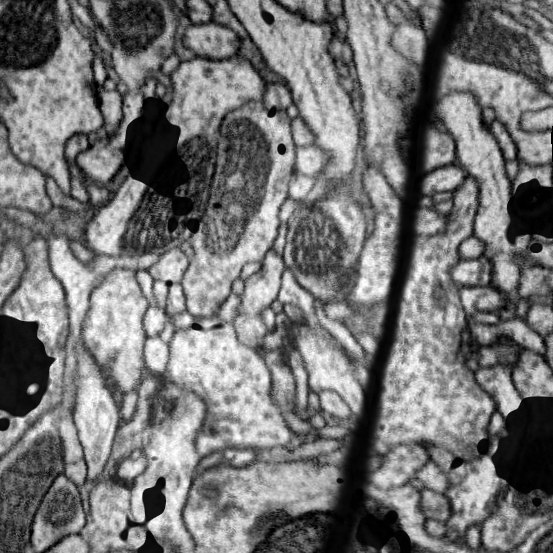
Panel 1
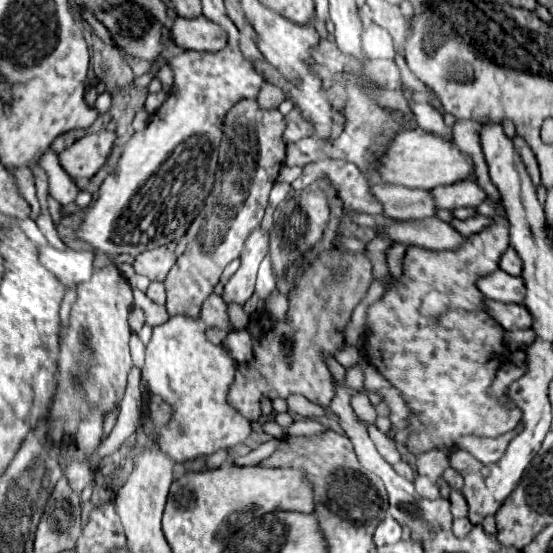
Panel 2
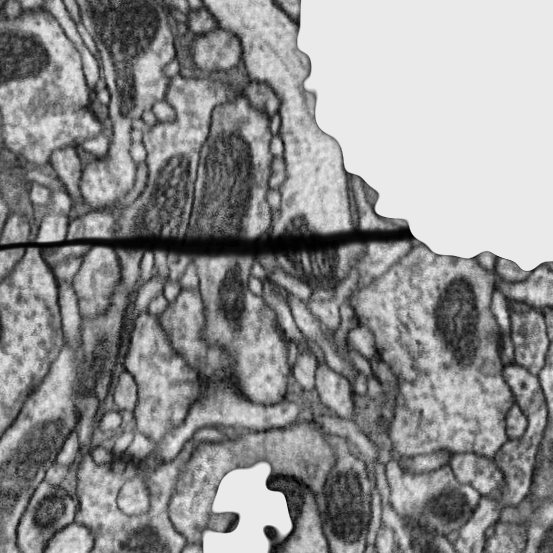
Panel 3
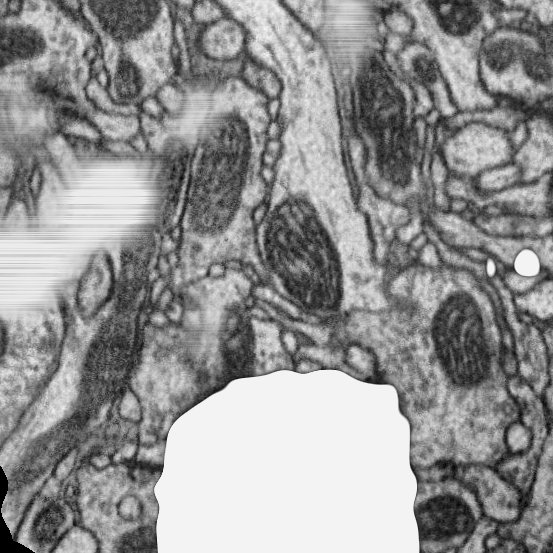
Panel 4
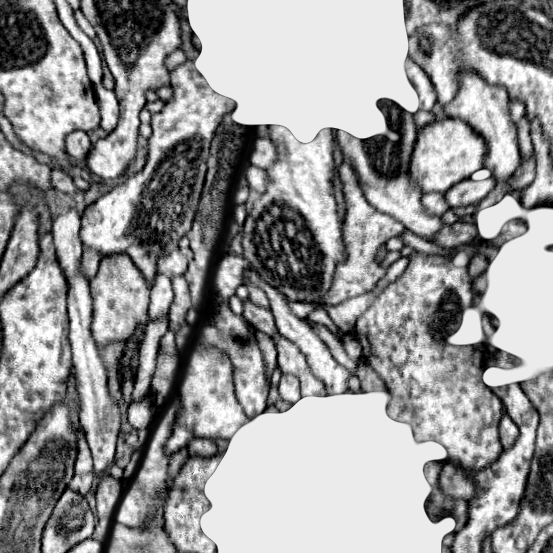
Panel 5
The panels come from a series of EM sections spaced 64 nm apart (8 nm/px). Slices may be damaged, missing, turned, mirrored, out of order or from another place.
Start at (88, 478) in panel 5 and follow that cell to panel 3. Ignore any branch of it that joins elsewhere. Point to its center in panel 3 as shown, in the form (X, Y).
(56, 476)

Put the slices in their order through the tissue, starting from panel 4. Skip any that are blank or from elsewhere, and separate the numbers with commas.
4, 3, 5, 1, 2

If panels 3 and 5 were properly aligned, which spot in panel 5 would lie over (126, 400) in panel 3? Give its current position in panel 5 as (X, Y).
(143, 417)

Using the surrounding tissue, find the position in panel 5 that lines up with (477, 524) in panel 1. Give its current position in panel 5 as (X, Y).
(488, 528)

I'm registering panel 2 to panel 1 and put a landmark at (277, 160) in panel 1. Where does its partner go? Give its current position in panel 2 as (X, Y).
(267, 152)

